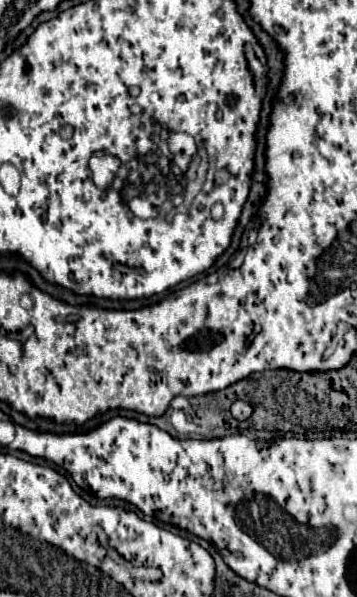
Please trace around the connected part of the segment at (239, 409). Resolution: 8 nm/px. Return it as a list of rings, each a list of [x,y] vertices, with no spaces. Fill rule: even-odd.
[[[236,401],[230,411],[232,411],[232,417],[238,419],[238,421],[246,421],[252,415],[252,407],[248,403],[244,403],[244,401]]]

